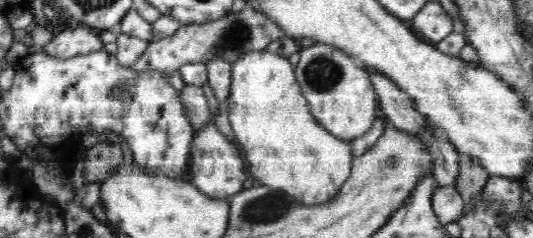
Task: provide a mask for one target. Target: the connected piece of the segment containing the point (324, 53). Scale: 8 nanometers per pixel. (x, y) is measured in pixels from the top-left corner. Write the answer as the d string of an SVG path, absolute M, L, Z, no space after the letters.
M311 45L301 49L299 57L296 79L308 99L313 118L329 133L345 141L365 135L381 115L372 75L351 56L332 45Z

